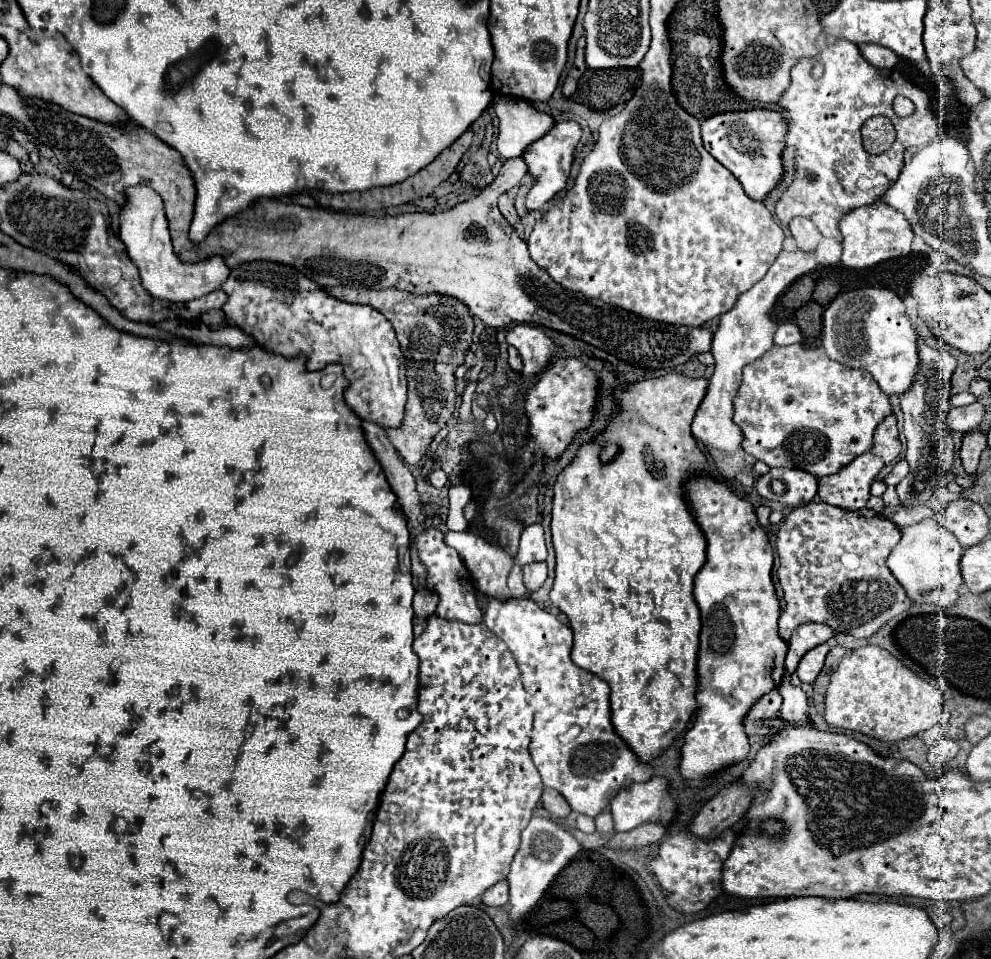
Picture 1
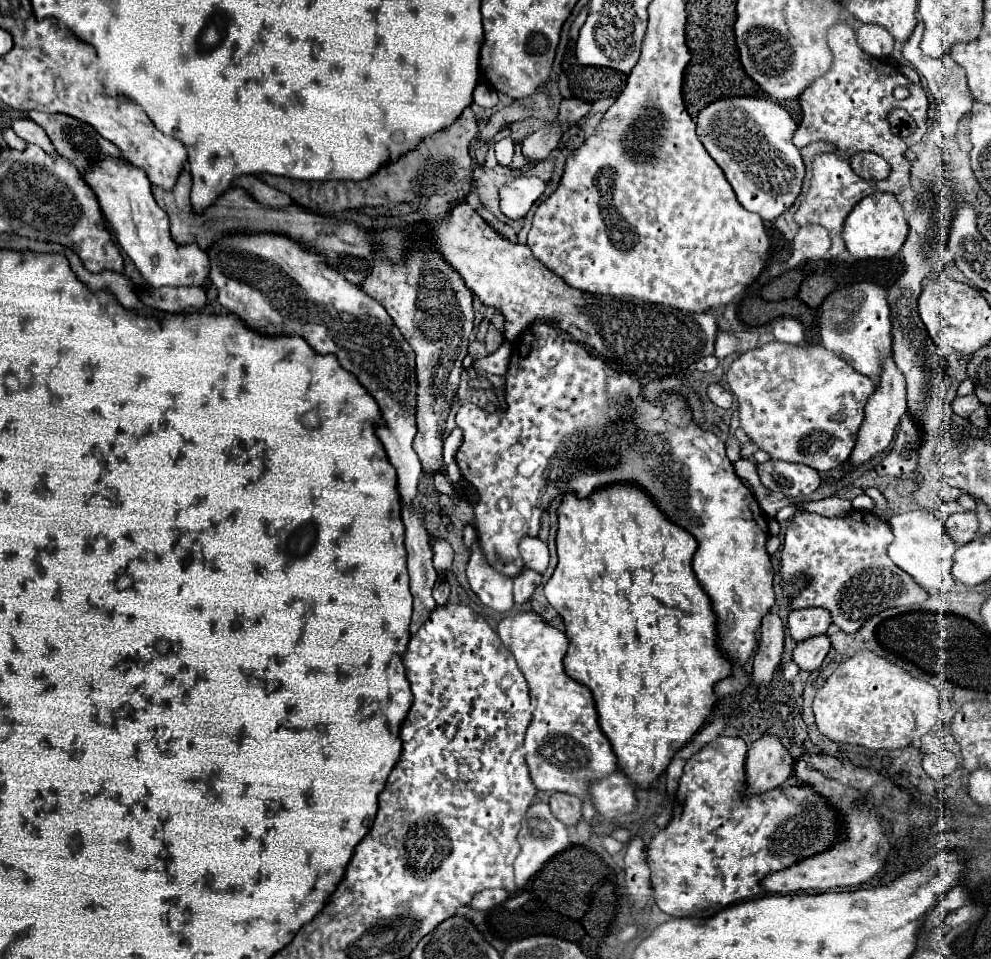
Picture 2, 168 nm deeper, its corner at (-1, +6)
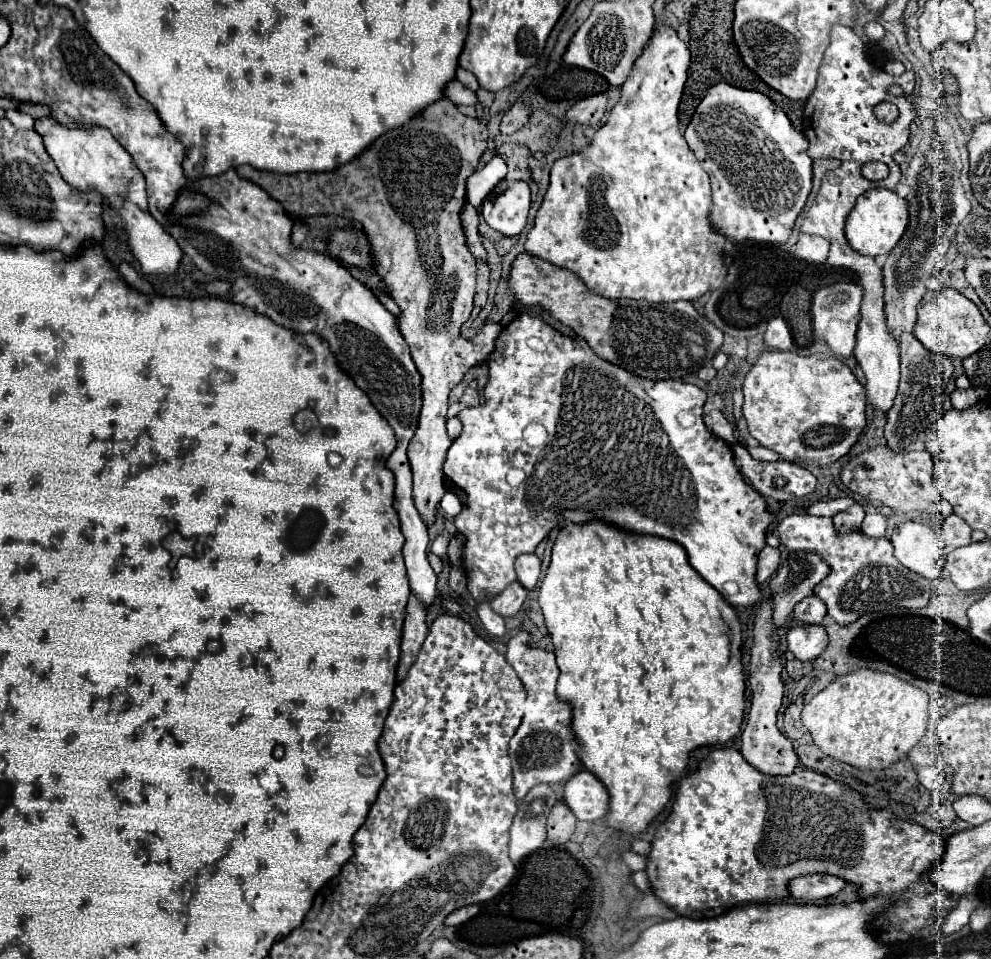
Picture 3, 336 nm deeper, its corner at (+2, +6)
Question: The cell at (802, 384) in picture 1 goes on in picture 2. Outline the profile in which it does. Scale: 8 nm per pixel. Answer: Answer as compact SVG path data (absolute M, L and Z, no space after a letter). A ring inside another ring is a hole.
M771 341L763 347L755 347L751 351L741 353L727 371L727 383L731 393L735 393L739 403L739 425L745 435L759 445L759 449L767 451L771 459L795 461L813 467L815 471L831 471L847 461L855 447L857 431L865 417L865 403L869 393L877 387L873 381L849 367L841 357L823 345L799 347L791 343Z

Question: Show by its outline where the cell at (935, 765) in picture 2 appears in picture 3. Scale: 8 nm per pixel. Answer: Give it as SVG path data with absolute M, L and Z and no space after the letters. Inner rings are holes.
M920 767L918 769L918 781L932 793L942 789L944 779L946 779L946 773L938 767Z

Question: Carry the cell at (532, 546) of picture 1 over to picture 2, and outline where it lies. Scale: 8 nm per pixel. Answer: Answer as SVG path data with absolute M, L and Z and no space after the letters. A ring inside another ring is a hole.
M529 535L523 537L519 543L519 551L525 561L525 567L535 569L539 573L545 571L549 563L549 551L547 551L547 545L539 537L529 537Z

